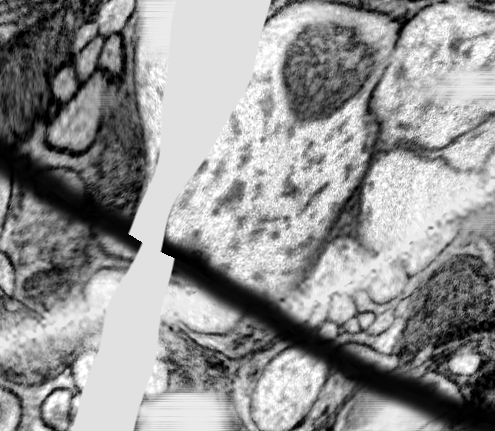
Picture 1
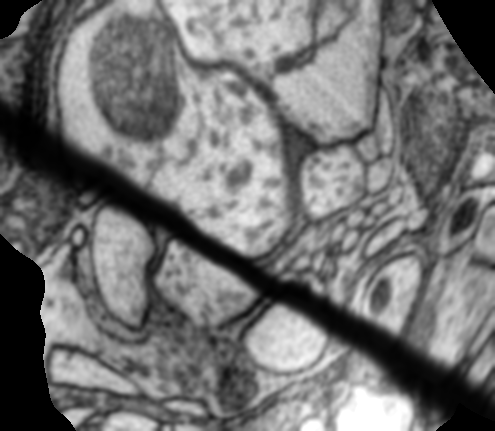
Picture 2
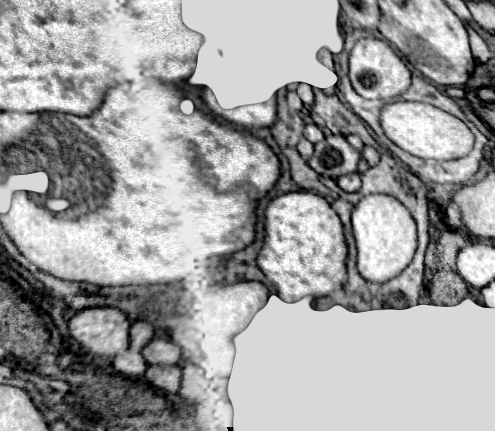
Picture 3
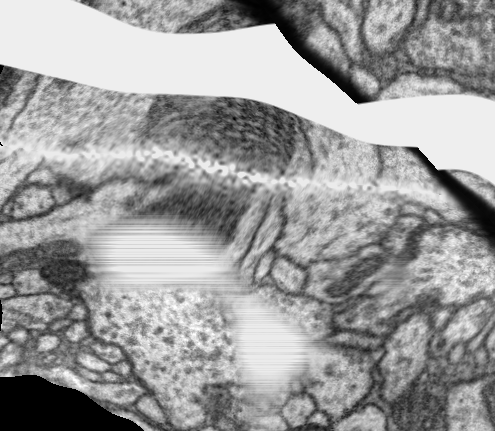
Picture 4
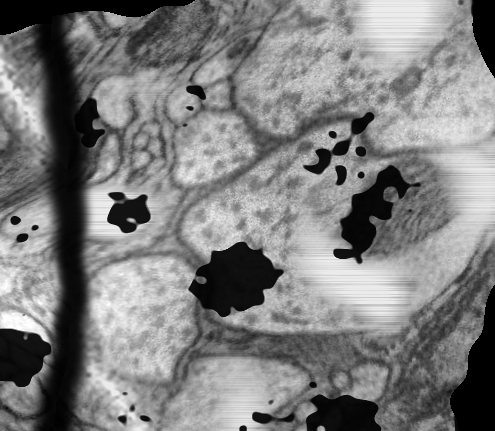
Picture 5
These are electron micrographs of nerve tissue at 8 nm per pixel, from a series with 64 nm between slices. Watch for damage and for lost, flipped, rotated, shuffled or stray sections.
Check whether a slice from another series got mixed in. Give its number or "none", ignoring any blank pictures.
4

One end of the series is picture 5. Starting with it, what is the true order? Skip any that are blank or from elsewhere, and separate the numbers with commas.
5, 3, 2, 1

